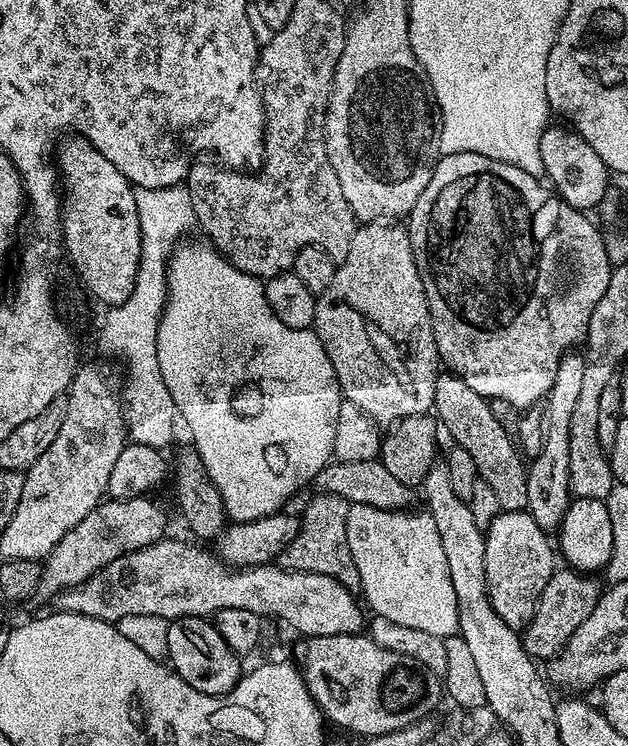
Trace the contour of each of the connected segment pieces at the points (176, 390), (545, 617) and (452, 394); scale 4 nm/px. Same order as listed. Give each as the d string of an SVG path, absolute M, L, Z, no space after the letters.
M203 239L191 240L177 244L168 257L168 300L164 304L156 335L158 370L162 370L162 382L166 382L170 398L174 398L183 427L185 424L192 431L191 447L196 449L202 466L206 466L206 474L210 474L210 482L222 498L227 519L232 522L257 520L281 511L287 505L284 503L299 488L311 485L316 475L333 459L334 422L338 422L338 406L342 399L340 384L336 380L334 366L330 366L330 358L326 358L326 350L315 331L312 328L286 326L276 317L274 310L270 310L261 277L238 270L238 266L230 263L220 251Z
M569 566L562 568L561 572L560 569L553 571L550 582L546 582L546 590L542 590L538 598L534 618L522 632L524 649L537 662L551 661L564 648L574 630L578 630L578 626L590 618L594 606L598 606L600 601L602 585L595 580L595 575L585 574Z
M451 374L436 377L434 390L434 416L446 431L452 435L451 443L457 448L467 450L470 458L474 458L474 466L478 466L480 479L494 490L498 498L498 506L502 512L523 512L528 507L526 498L526 482L528 470L525 457L522 455L513 433L502 430L502 425L494 419L488 405L489 399L471 386L466 386L462 378Z

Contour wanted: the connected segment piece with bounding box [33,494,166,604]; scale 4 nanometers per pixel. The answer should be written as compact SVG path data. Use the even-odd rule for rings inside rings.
M149 495L133 496L130 499L101 501L98 507L86 514L73 530L62 537L42 562L42 578L33 601L44 603L53 601L68 588L76 588L86 578L90 578L102 566L108 565L120 556L134 550L144 549L156 544L165 537L166 512L162 505L152 500Z

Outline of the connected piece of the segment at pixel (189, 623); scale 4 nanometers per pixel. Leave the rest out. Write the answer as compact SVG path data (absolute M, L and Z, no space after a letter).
M181 616L171 621L170 646L166 657L167 663L173 672L178 673L198 694L224 696L240 681L242 675L241 657L237 656L230 646L218 634L215 623L202 616Z

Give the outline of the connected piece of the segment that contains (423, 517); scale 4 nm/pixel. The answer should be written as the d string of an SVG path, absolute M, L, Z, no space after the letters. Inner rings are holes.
M349 504L346 514L346 542L350 542L350 554L360 579L362 600L375 615L390 618L401 626L414 626L414 630L426 630L435 636L454 636L459 633L458 598L454 594L454 582L450 582L450 570L442 542L438 538L438 526L426 510L397 510L379 508L369 504Z

